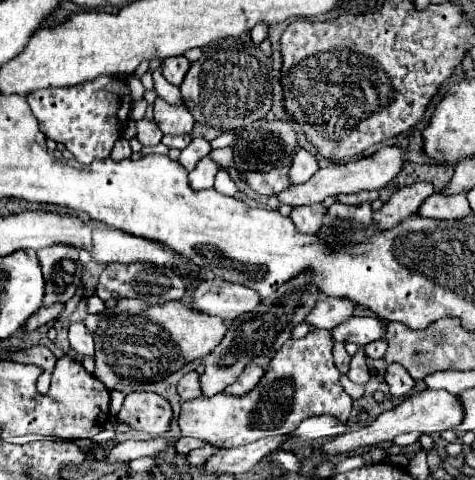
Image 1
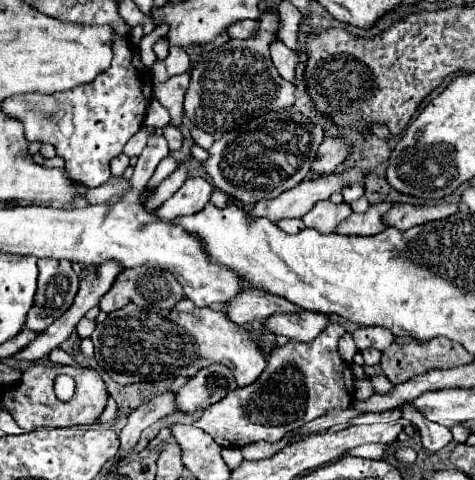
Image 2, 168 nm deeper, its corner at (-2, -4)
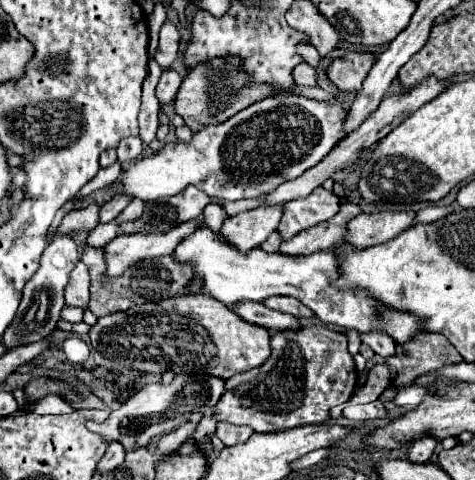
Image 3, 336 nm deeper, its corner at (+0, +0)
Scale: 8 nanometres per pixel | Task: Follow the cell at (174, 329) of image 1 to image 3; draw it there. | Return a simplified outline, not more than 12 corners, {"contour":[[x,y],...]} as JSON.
{"contour":[[203,293],[99,317],[105,359],[145,373],[263,365],[265,327]]}

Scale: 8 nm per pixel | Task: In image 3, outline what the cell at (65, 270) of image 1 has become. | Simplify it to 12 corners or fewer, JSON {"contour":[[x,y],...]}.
{"contour":[[71,237],[47,245],[27,281],[9,349],[57,327],[63,291],[79,259]]}

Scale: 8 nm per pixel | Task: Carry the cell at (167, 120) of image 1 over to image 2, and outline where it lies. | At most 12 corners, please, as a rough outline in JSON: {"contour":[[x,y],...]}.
{"contour":[[189,73],[153,87],[153,97],[171,113],[179,127]]}

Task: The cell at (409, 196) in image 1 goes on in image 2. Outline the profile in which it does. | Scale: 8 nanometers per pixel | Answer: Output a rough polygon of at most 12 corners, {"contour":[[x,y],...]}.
{"contour":[[393,203],[351,213],[335,233],[375,235],[385,229],[381,217]]}

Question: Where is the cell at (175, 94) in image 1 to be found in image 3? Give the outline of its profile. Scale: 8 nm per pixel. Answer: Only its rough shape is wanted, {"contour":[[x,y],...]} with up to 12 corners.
{"contour":[[165,21],[153,57],[161,69],[175,63],[181,37],[171,21]]}

